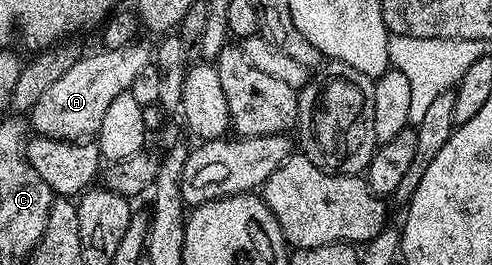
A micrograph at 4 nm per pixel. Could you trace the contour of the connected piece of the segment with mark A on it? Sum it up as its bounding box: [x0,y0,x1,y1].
[29,40,153,142]

